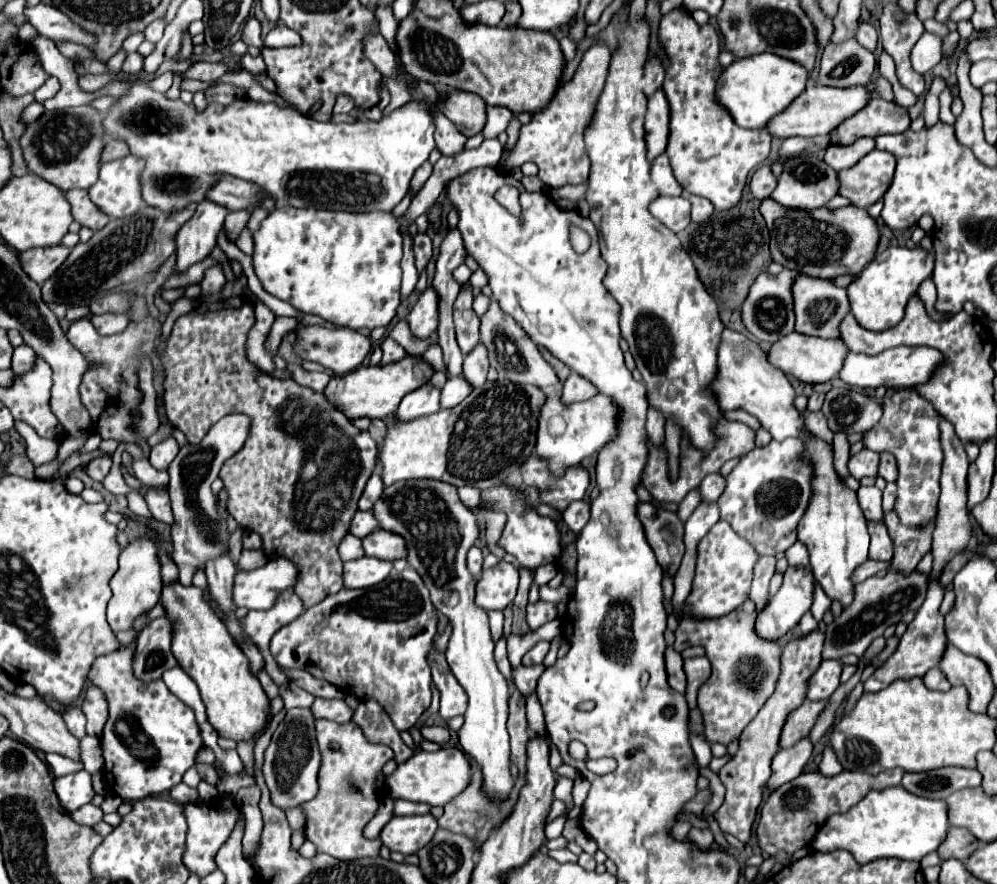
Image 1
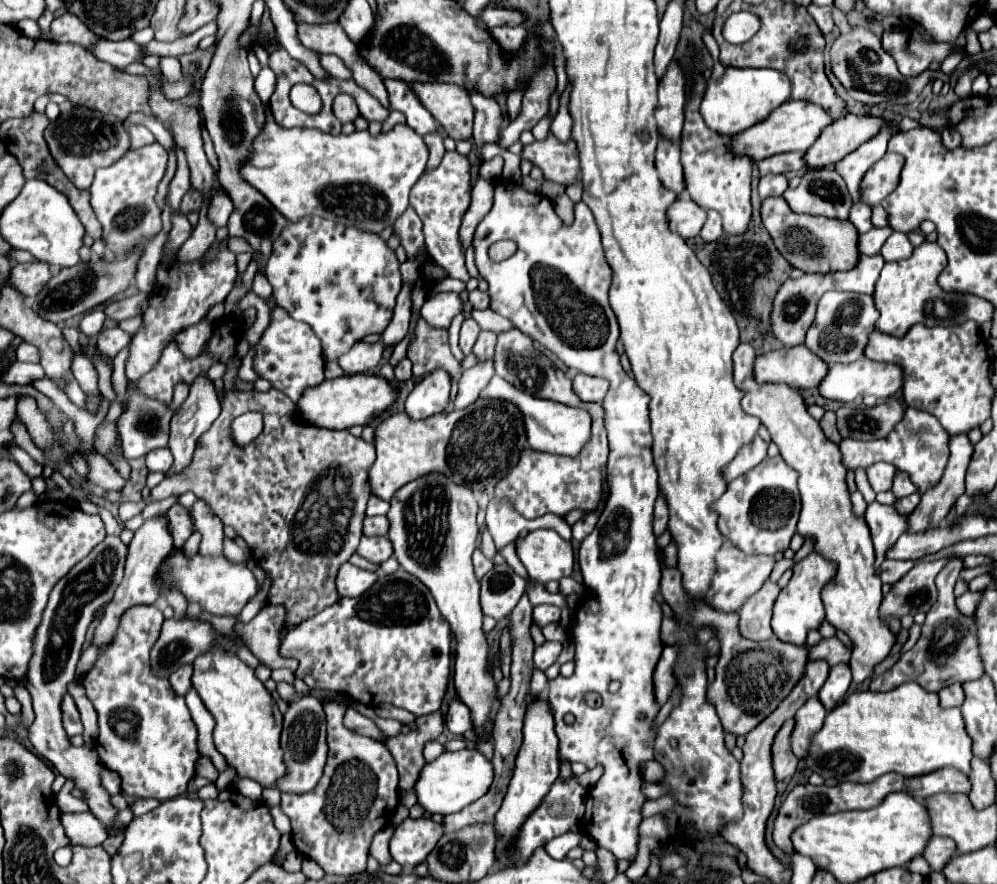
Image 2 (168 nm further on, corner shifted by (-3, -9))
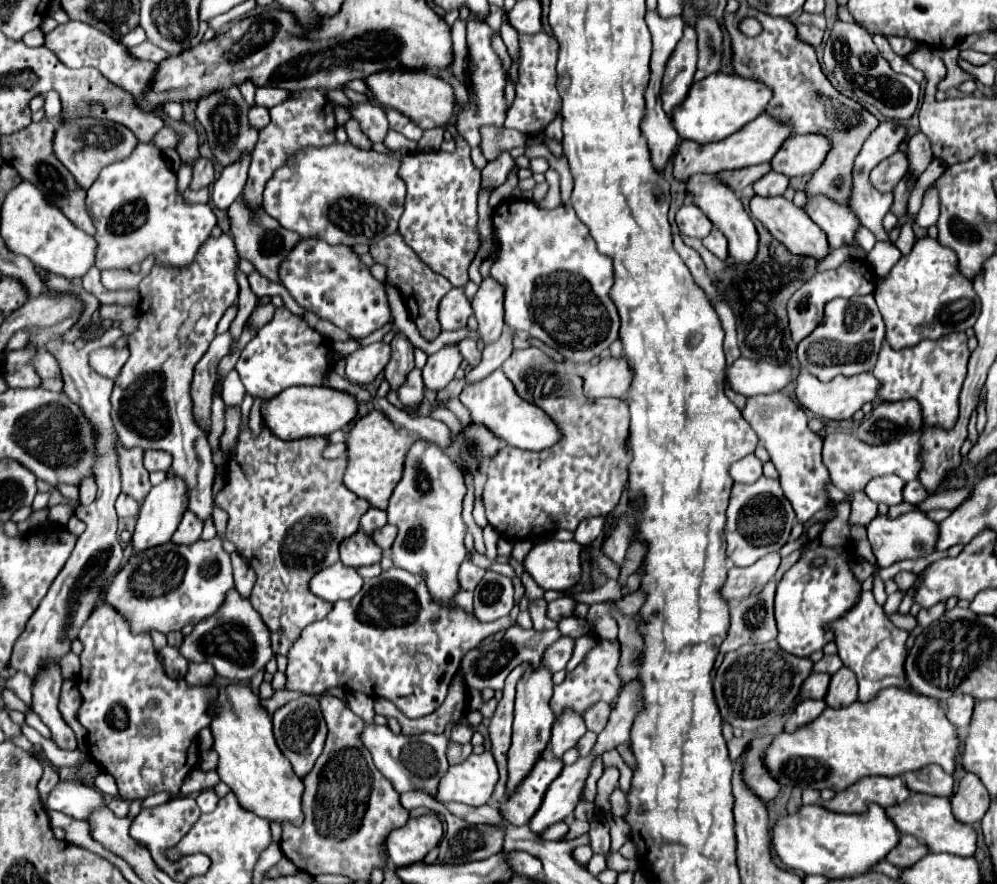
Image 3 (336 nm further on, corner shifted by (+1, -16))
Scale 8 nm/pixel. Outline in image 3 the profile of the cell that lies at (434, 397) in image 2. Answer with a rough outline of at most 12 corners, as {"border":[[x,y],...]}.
{"border":[[458,344],[428,356],[422,378],[428,390],[442,390],[462,362]]}

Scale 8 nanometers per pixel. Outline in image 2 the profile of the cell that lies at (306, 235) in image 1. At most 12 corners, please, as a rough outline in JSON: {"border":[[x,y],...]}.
{"border":[[316,215],[266,261],[326,361],[384,333],[402,287],[378,233]]}

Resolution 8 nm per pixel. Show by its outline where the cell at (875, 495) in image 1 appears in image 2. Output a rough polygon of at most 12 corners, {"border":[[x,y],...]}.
{"border":[[874,501],[864,519],[870,527],[876,559],[908,527],[892,505]]}

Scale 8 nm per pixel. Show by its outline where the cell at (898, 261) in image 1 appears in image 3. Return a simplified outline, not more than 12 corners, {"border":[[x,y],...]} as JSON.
{"border":[[916,240],[876,302],[894,350],[974,326],[952,248]]}

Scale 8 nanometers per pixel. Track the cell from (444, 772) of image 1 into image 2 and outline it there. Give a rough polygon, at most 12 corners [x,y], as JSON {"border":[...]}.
{"border":[[460,749],[414,783],[428,813],[450,815],[492,785],[492,763]]}

